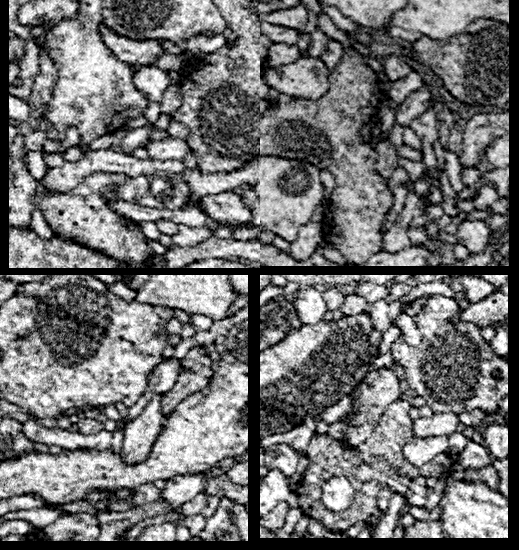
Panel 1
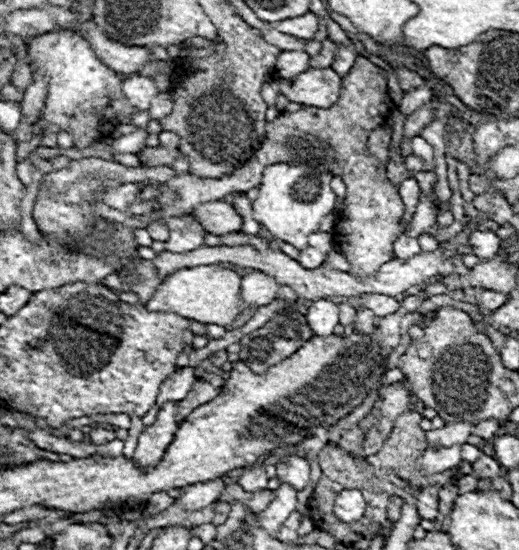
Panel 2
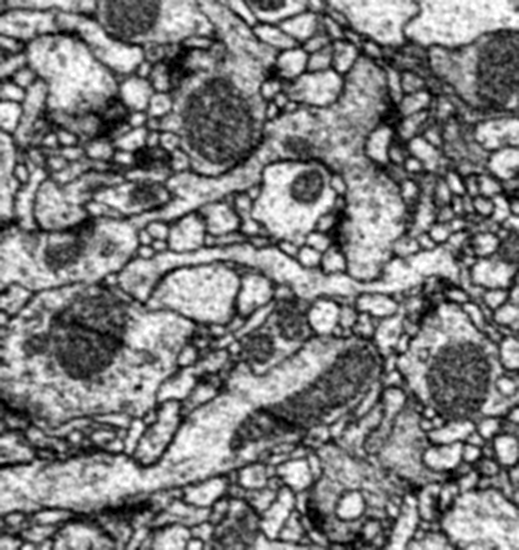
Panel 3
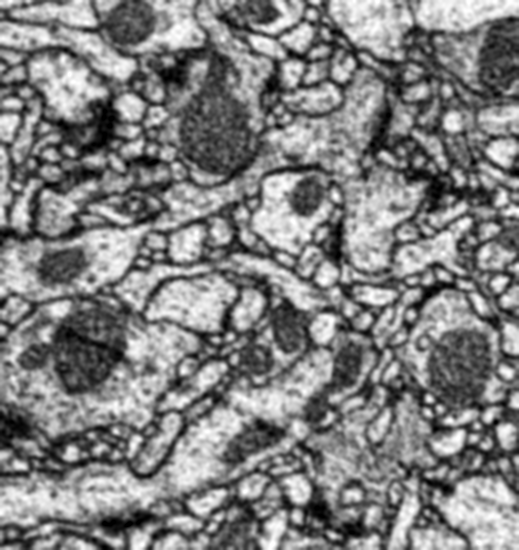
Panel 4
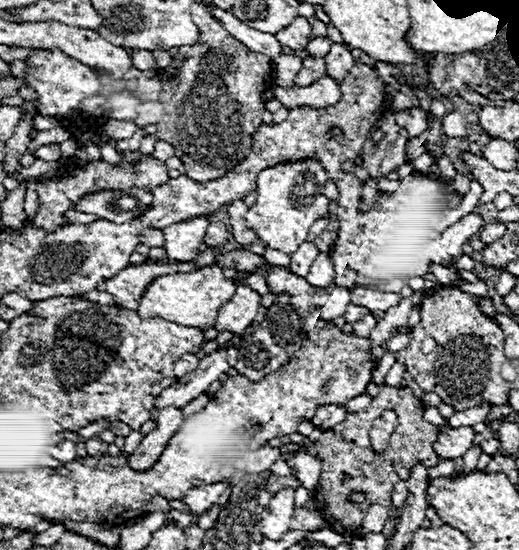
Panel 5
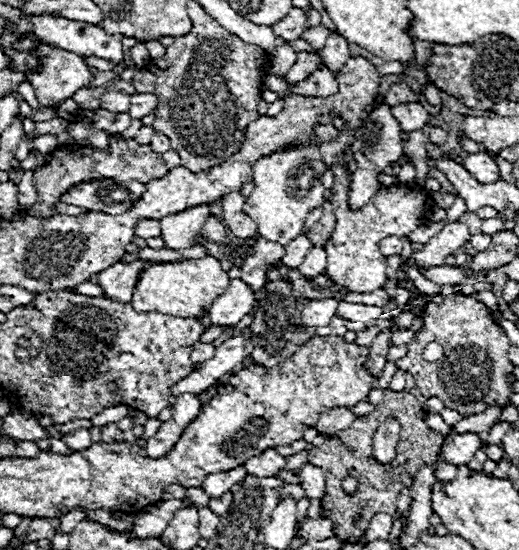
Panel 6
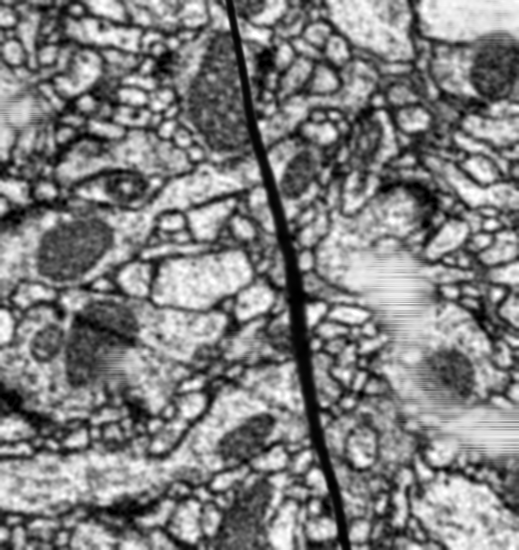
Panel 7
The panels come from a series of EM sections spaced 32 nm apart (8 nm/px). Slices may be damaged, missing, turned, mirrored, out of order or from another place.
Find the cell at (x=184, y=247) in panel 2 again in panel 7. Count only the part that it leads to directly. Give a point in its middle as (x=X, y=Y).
(x=204, y=224)

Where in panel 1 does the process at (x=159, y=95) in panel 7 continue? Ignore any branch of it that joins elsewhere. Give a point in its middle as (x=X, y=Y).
(x=172, y=101)

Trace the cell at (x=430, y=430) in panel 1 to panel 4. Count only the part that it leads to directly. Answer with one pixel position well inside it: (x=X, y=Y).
(x=454, y=418)

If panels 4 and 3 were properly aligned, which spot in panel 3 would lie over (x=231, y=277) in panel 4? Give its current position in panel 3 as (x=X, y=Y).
(x=233, y=265)

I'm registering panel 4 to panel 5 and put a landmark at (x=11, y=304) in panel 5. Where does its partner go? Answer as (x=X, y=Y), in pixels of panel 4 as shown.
(x=15, y=306)

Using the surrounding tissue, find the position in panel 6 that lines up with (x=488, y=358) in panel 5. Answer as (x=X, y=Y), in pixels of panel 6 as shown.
(x=492, y=366)

